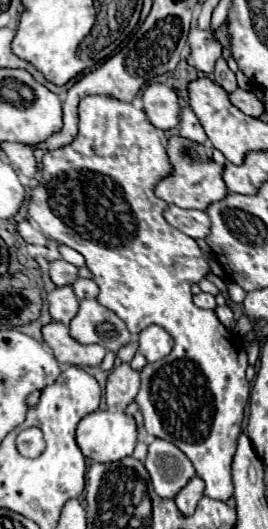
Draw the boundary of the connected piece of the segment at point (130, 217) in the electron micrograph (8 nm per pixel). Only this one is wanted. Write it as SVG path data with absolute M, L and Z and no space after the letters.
M90 95L90 97L84 97L78 105L78 115L80 115L80 129L78 129L78 135L76 139L70 143L70 145L64 145L60 149L54 149L54 151L46 151L44 159L42 159L42 175L40 175L40 183L36 189L32 189L32 195L30 195L30 201L28 201L28 217L32 221L36 221L42 229L42 233L48 237L48 239L54 239L62 245L68 245L72 249L76 249L80 255L84 255L86 259L86 267L92 271L94 275L94 281L96 285L100 287L100 293L98 293L98 303L104 305L106 309L114 311L130 329L130 333L138 333L142 329L146 329L148 325L162 325L172 337L174 337L174 349L172 353L160 361L160 363L148 363L142 371L140 371L140 393L136 395L136 403L142 411L142 417L144 417L144 429L158 437L158 439L164 439L164 441L170 441L174 443L180 451L186 453L186 457L192 461L198 477L202 477L202 481L206 483L206 495L212 497L212 499L220 499L220 501L226 501L230 495L232 495L232 479L230 479L230 463L232 463L232 455L234 455L234 449L236 449L236 437L240 433L240 423L242 423L242 417L244 417L244 407L246 407L246 401L248 401L248 395L250 395L250 387L248 387L248 379L246 379L246 367L248 367L248 357L246 357L246 351L242 347L242 341L237 340L237 336L226 329L214 315L214 311L206 311L206 309L200 309L192 303L192 293L190 293L190 287L192 283L198 283L200 279L206 277L206 273L210 271L208 263L204 261L196 241L184 233L180 233L178 229L174 229L172 225L168 225L162 217L162 211L168 207L162 199L158 199L154 195L154 185L170 171L170 163L168 163L168 157L166 157L166 151L164 151L164 145L160 141L160 133L158 129L148 121L146 113L132 107L130 103L122 103L118 99L112 99L112 97L106 97L106 95Z

